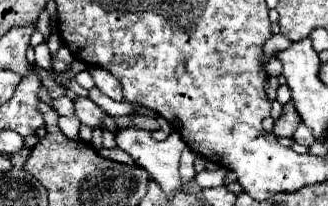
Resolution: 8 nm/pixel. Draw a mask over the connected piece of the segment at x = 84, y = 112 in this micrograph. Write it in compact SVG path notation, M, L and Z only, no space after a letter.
M79 97L75 101L75 111L77 111L77 117L89 125L93 129L93 139L91 139L91 145L95 149L101 149L101 137L103 137L103 127L101 127L101 119L107 115L99 109L99 105L93 105L93 101L89 99L83 99Z

